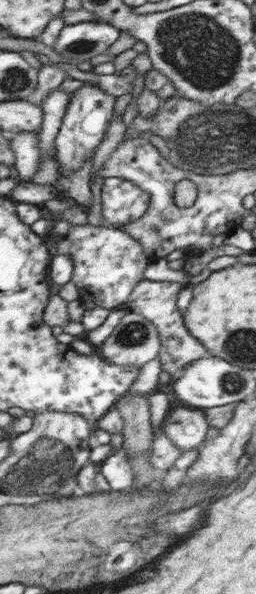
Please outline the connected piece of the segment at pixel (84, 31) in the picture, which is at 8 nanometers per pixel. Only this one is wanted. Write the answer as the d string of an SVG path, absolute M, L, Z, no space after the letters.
M81 22L65 26L53 50L60 56L79 61L90 60L107 51L121 38L121 30L108 23Z

